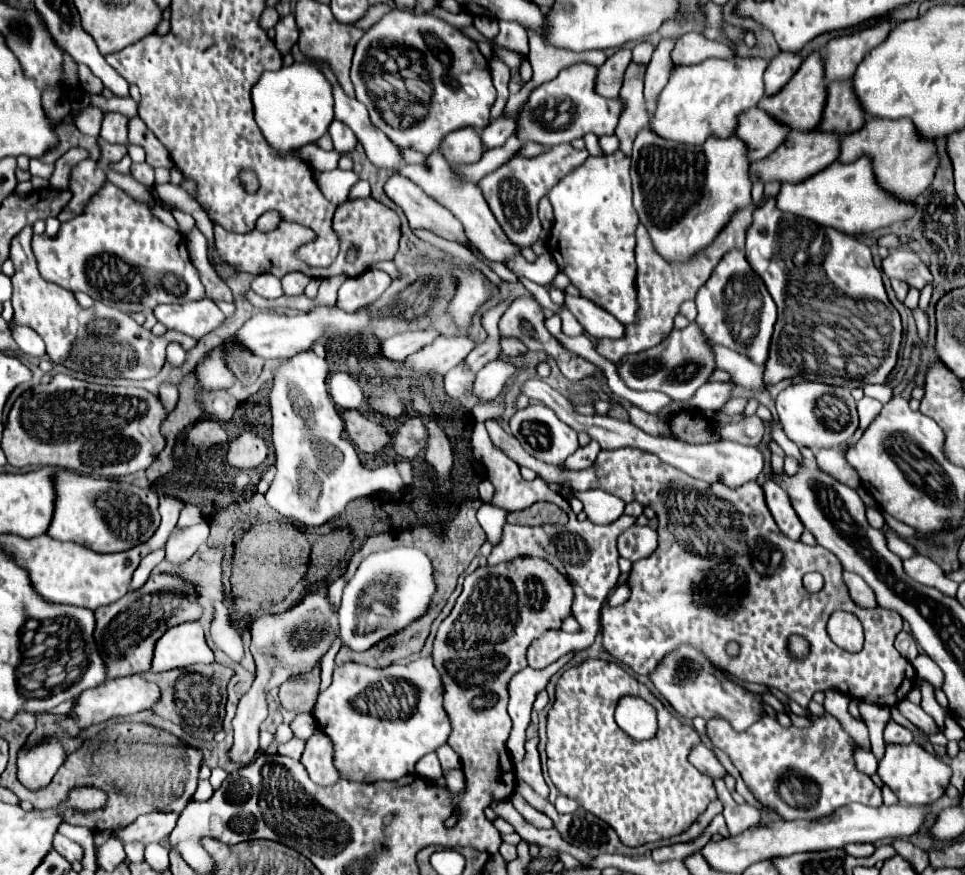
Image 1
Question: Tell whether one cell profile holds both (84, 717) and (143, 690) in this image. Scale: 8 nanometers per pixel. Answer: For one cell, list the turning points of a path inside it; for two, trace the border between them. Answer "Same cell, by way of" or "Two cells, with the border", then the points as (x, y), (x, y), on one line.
Same cell, by way of (111, 700)

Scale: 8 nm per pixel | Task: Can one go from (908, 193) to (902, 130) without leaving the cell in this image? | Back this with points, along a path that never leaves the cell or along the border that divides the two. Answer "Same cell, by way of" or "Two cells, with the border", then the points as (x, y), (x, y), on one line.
Same cell, by way of (901, 161)

